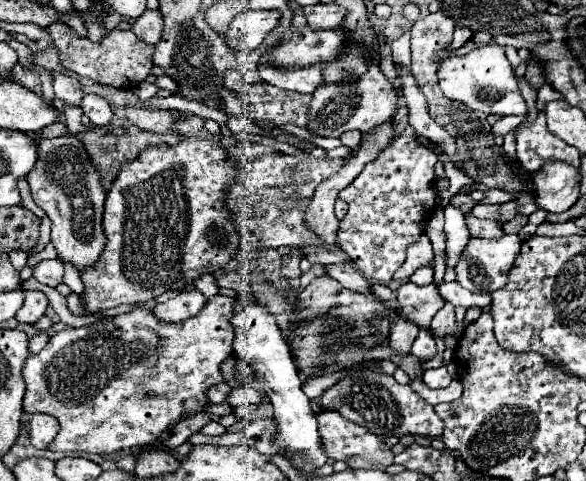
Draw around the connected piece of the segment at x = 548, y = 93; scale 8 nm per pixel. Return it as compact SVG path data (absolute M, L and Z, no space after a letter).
M543 84L541 86L541 90L537 92L537 110L543 110L543 106L545 104L549 104L549 102L553 102L553 100L559 100L561 98L561 94L557 92L557 90L553 90L549 84Z

